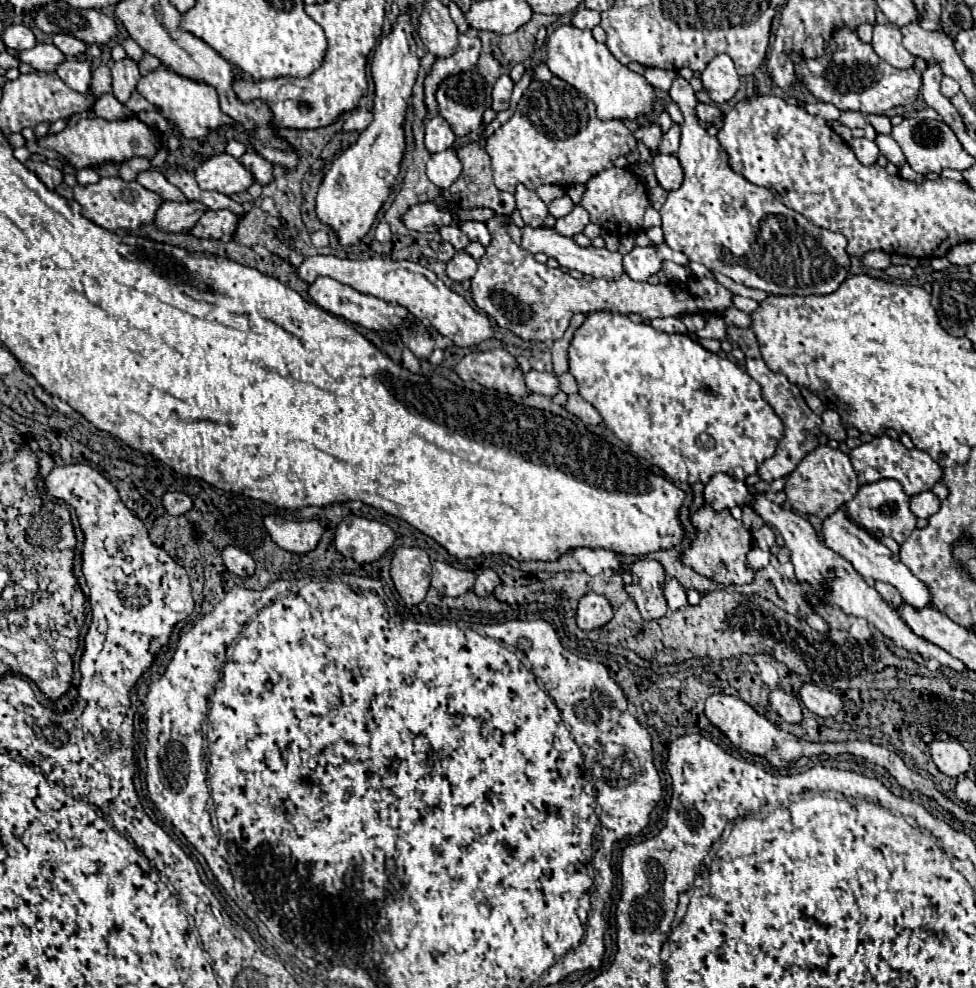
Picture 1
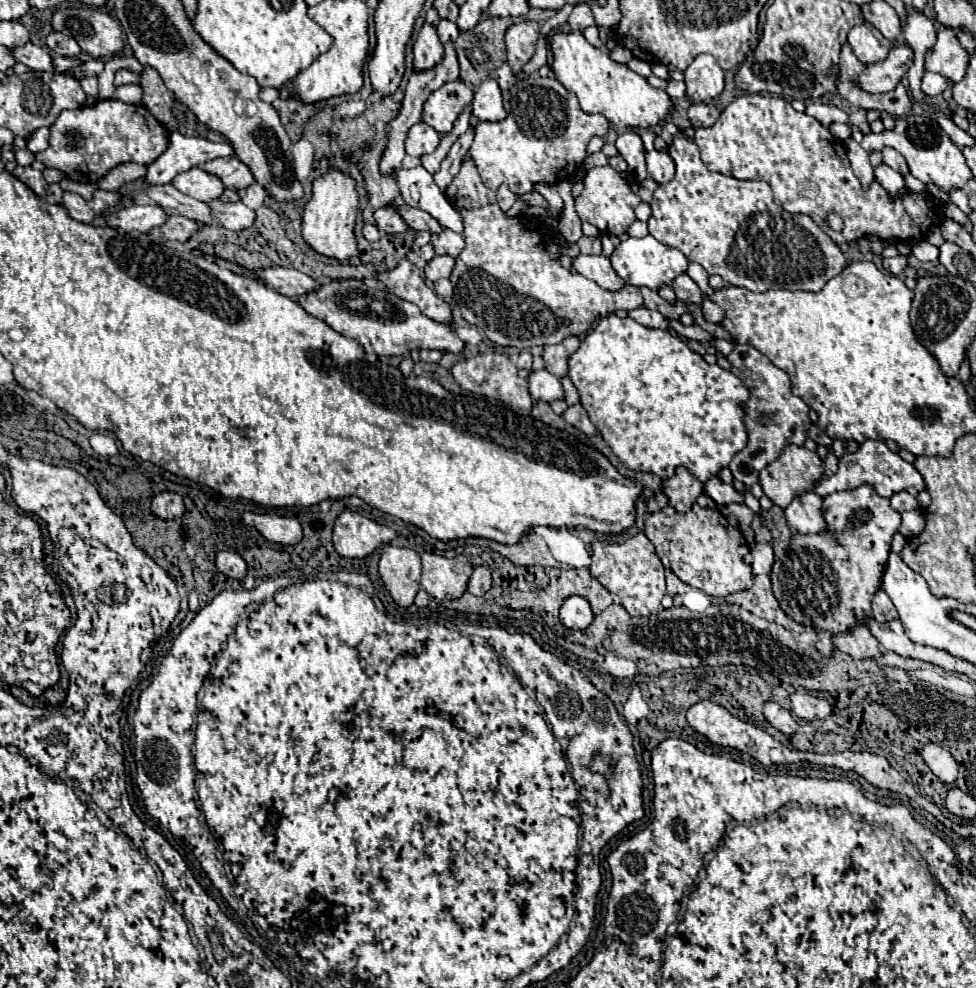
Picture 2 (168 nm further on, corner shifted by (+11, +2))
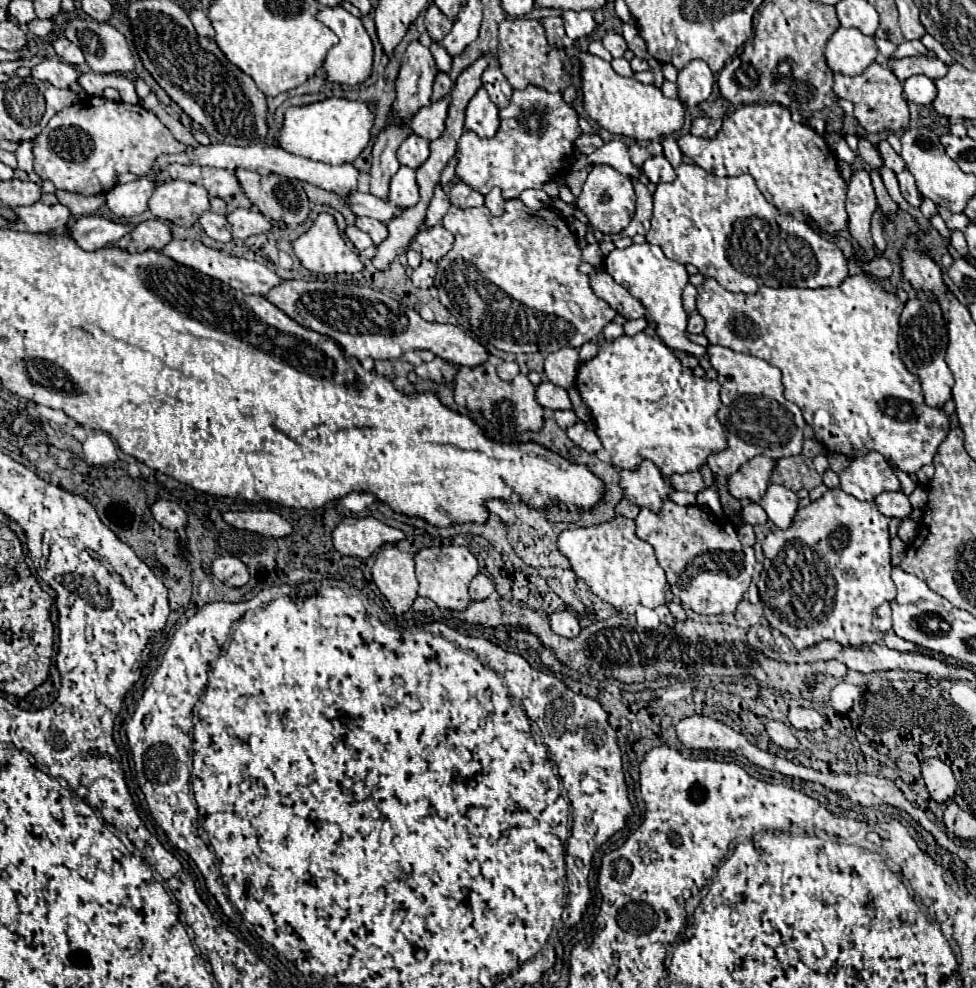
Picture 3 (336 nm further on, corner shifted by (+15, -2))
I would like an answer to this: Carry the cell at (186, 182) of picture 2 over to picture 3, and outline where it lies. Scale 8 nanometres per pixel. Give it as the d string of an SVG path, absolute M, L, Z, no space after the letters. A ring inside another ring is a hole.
M169 181L155 187L149 199L149 211L179 227L193 227L197 219L209 209L209 195L203 187L187 181Z

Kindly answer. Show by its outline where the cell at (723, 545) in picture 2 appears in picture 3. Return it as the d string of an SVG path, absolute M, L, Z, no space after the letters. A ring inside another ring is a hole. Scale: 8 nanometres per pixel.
M665 503L659 513L641 509L637 519L637 537L653 545L657 563L667 575L673 595L683 607L705 615L735 613L739 601L749 589L755 565L753 547L743 547L737 529L727 519L717 519L703 507L681 507Z

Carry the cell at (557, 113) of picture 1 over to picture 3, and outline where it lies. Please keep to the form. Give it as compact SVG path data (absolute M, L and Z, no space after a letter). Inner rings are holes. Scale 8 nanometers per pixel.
M533 85L513 91L511 103L499 111L499 119L501 127L491 139L463 131L457 143L459 163L455 167L459 181L481 195L499 187L503 199L515 199L525 189L541 189L547 181L553 181L557 173L565 173L563 167L573 155L581 127L577 123L577 111L563 101L561 93L549 93Z

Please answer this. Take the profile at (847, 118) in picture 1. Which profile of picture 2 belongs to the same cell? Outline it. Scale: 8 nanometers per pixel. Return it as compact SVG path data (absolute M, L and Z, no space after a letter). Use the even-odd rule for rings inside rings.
M857 109L855 113L851 113L849 119L851 119L851 125L853 125L853 127L861 129L861 133L869 133L869 131L871 131L871 129L869 129L869 121L867 121L863 109Z

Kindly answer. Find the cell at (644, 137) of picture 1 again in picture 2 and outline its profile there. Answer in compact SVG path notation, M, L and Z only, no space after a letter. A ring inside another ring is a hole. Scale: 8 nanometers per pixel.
M627 131L617 137L615 147L619 149L619 155L627 161L627 165L635 173L635 177L639 181L643 181L647 177L647 169L645 169L645 149L643 149L641 137L633 131Z

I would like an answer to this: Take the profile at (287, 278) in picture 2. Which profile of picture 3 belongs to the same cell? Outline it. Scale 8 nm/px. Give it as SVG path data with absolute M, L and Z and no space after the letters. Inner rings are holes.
M173 239L173 241L169 241L169 243L161 249L161 253L163 253L165 257L169 257L169 259L181 263L181 265L185 265L185 267L191 267L191 269L195 269L195 271L201 271L203 275L209 275L209 277L213 277L213 279L219 279L219 281L227 283L229 287L243 291L245 295L265 295L273 285L279 285L279 283L281 283L281 279L279 279L269 267L265 267L263 263L249 261L249 259L241 259L241 257L223 255L221 251L215 251L215 249L203 245L203 243L197 241L197 239L195 239L195 241L191 241L191 239L187 239L187 241L177 241L177 239Z

